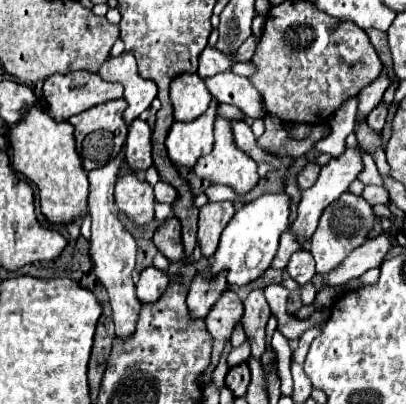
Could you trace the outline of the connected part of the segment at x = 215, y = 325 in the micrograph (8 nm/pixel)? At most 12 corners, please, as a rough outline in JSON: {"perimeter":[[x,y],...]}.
{"perimeter":[[230,289],[208,313],[212,335],[210,367],[200,375],[202,387],[230,341],[244,313],[242,301]]}

